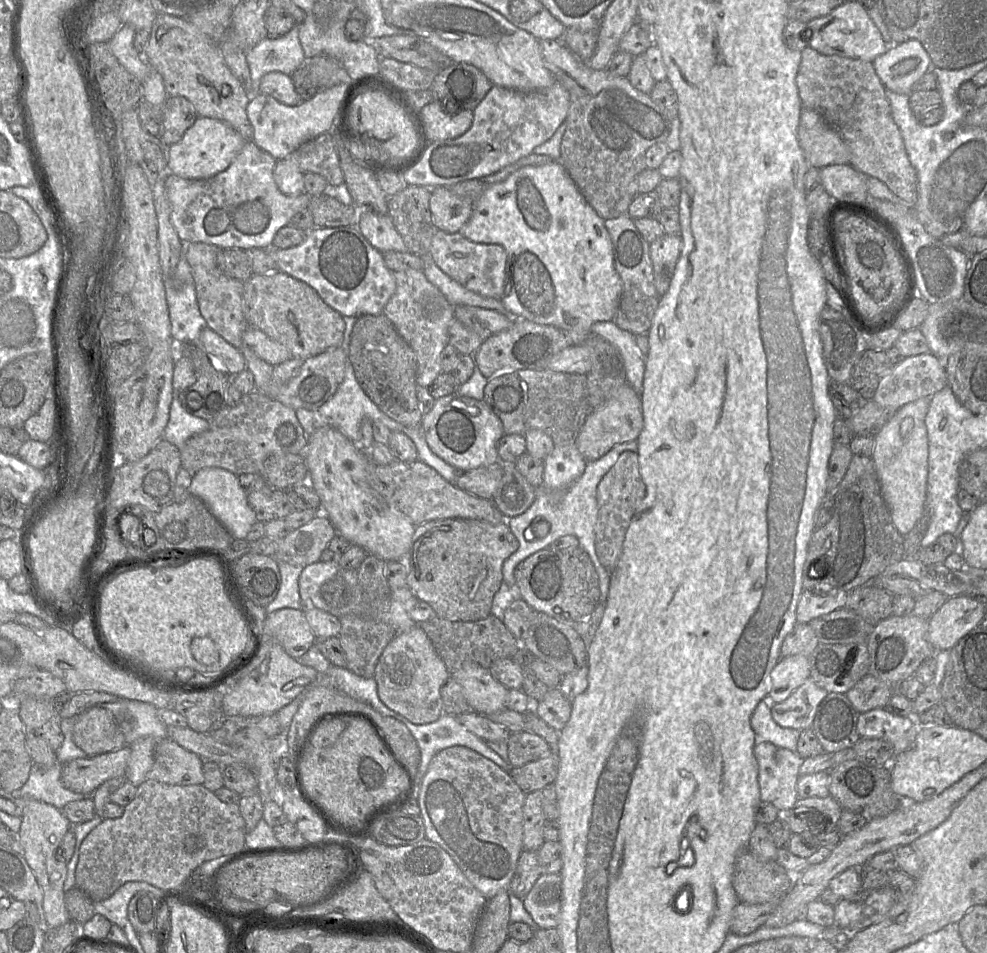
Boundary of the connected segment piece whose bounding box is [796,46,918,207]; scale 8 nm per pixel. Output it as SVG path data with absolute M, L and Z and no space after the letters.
M810 46L801 51L801 62L796 76L799 97L803 108L818 112L835 128L850 151L853 168L866 176L883 182L903 203L914 207L918 199L916 170L910 163L901 132L893 120L891 106L886 96L886 88L869 61L838 55L824 55Z

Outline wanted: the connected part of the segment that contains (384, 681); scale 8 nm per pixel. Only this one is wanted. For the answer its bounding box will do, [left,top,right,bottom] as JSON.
[373,624,450,724]

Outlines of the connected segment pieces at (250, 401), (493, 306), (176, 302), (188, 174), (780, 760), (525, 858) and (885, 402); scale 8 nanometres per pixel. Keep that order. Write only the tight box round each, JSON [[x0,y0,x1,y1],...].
[[180,389,307,476],[418,254,505,312],[164,257,207,346],[168,117,245,179],[753,741,804,813],[509,850,542,900],[873,353,947,411]]

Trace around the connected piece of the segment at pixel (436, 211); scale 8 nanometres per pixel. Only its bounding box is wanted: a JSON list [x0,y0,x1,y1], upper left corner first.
[430,187,474,232]

